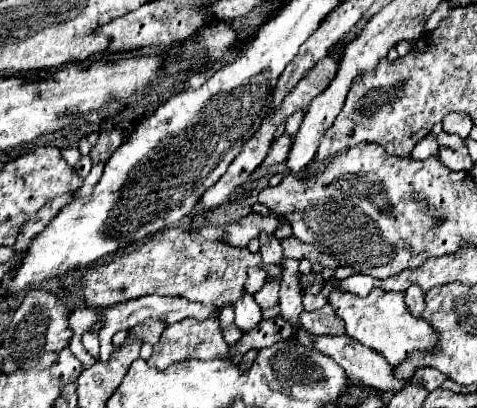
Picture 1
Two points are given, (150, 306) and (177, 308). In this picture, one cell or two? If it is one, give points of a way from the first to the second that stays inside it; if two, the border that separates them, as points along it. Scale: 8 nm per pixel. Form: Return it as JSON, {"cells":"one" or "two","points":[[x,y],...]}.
{"cells":"one","points":[[164,308]]}

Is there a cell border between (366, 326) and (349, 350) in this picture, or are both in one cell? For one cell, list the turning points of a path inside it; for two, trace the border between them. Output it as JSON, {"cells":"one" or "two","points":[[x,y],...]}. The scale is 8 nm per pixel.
{"cells":"two","points":[[346,334],[349,334],[352,340],[355,339],[361,345],[370,347],[373,351],[379,353],[392,366]]}

